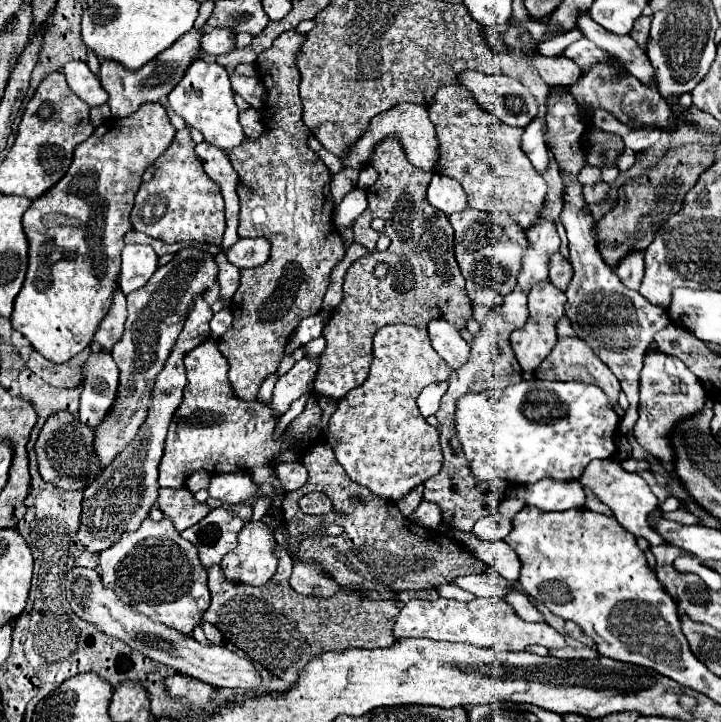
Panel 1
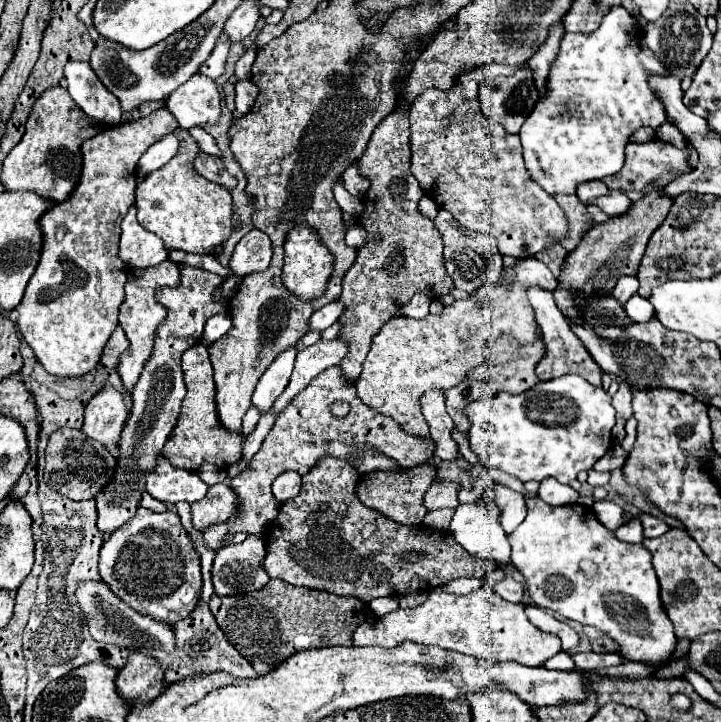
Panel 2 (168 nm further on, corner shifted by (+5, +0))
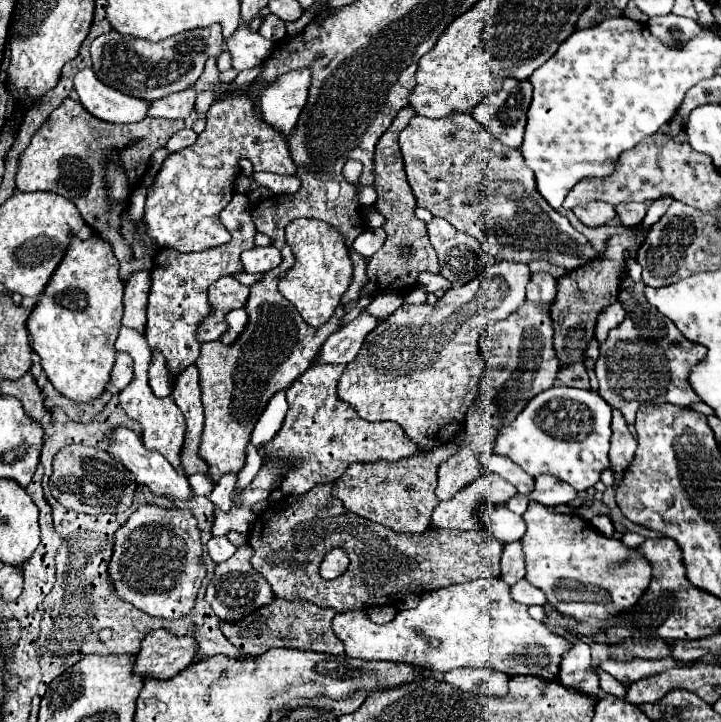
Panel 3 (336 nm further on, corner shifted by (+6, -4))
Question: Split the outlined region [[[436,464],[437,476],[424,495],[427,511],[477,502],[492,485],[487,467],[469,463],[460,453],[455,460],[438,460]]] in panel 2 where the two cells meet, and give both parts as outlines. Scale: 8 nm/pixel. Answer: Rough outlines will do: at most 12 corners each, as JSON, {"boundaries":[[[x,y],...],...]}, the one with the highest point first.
{"boundaries":[[[438,460],[439,481],[459,486],[459,503],[477,502],[492,485],[487,467]],[[435,477],[424,495],[426,510],[456,509],[459,486]]]}

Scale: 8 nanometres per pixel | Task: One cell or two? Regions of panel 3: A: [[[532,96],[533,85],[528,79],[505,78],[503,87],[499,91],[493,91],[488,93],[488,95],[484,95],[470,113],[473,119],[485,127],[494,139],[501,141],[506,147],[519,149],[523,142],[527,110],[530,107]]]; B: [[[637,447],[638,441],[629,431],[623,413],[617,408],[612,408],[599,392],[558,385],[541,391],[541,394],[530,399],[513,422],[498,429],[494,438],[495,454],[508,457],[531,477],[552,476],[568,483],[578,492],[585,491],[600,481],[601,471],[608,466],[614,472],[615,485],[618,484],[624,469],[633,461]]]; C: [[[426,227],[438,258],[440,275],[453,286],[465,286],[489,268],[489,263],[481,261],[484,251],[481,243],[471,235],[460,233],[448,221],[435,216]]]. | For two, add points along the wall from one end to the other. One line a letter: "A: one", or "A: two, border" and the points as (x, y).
A: one
B: two, border (612, 408), (611, 436), (607, 451), (609, 466)
C: one

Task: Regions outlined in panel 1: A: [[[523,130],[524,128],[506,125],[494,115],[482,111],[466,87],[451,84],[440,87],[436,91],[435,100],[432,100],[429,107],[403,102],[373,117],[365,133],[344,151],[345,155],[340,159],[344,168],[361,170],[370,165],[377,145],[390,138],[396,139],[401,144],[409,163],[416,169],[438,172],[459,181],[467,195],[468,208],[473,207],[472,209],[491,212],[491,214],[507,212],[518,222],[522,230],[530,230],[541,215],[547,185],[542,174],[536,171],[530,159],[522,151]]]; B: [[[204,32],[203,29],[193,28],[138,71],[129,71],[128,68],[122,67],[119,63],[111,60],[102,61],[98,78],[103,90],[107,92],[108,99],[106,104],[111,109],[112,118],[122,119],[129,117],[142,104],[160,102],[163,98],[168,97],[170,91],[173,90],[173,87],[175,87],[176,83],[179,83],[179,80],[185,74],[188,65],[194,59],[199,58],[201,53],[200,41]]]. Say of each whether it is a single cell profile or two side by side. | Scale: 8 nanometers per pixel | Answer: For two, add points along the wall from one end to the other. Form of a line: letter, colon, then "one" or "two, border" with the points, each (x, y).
A: two, border (428, 107), (427, 115), (434, 126), (439, 143), (436, 171)
B: one

